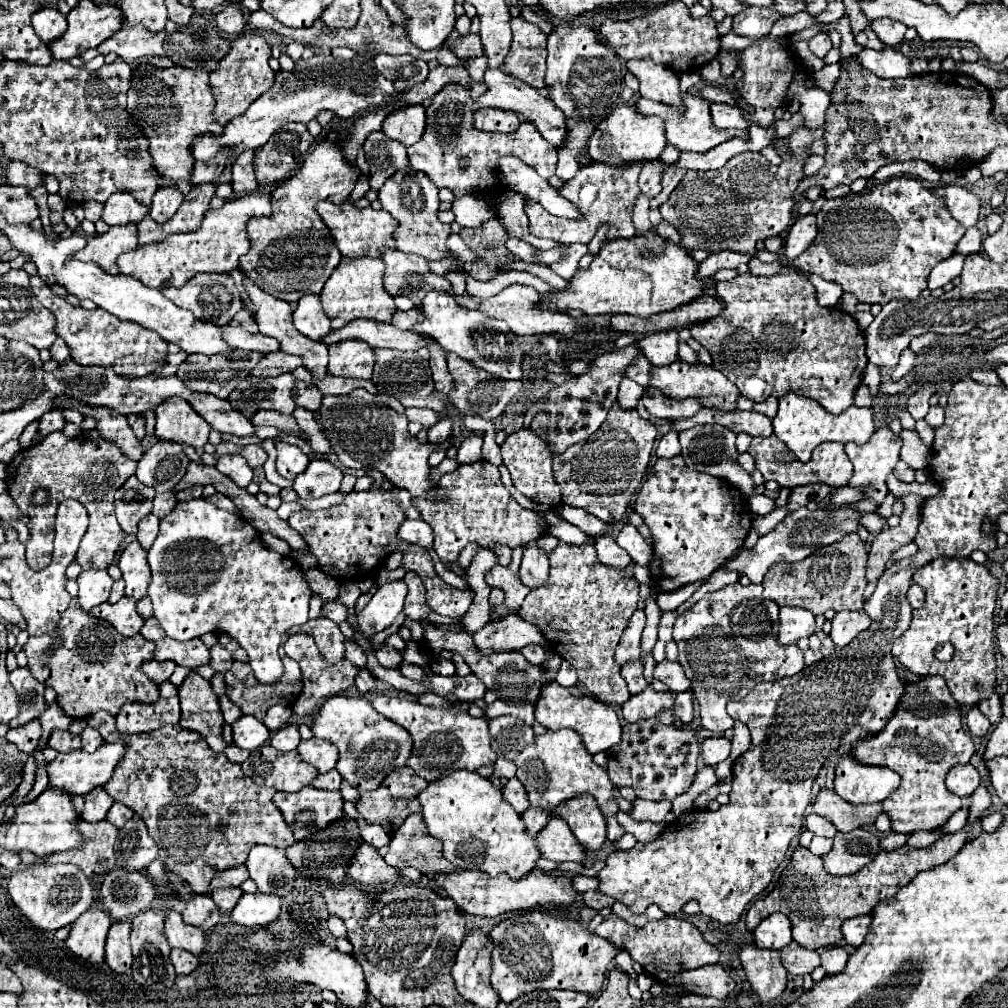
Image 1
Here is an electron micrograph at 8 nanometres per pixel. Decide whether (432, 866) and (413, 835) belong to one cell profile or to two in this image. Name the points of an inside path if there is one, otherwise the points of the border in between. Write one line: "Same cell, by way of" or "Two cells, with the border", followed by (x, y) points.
Same cell, by way of (426, 851)

